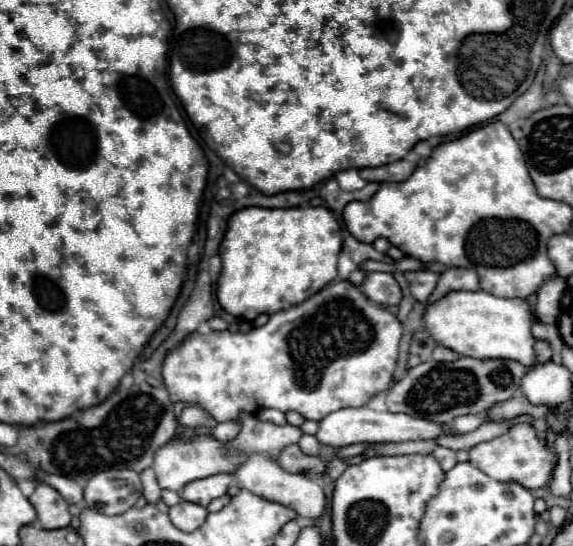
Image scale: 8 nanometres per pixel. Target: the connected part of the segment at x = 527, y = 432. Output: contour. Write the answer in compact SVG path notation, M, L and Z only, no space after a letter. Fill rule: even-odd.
M517 423L509 427L507 433L471 447L469 457L471 457L471 463L479 467L483 473L487 473L491 479L503 481L503 483L513 481L527 489L545 487L557 465L555 451L537 437L537 429L531 423Z

